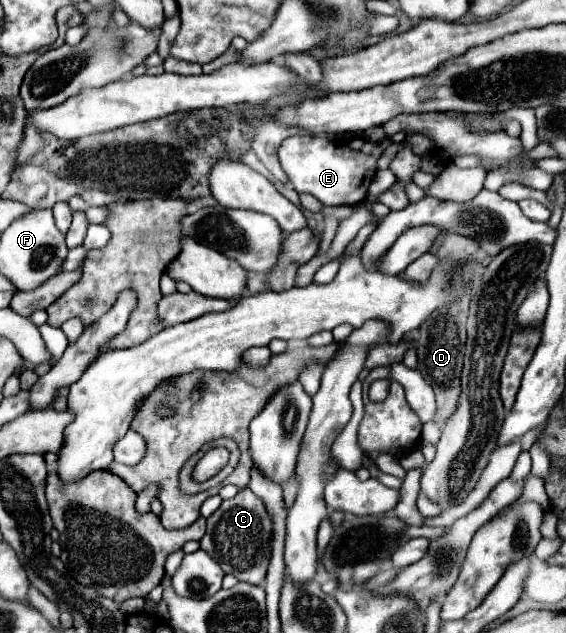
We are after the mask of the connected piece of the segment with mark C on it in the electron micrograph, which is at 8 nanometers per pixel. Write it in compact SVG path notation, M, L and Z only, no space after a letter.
M246 487L236 497L224 501L218 511L208 517L208 529L206 535L200 539L200 549L204 549L212 559L216 559L224 573L234 575L238 581L264 585L266 569L272 555L272 527L274 521L266 511L264 501Z

